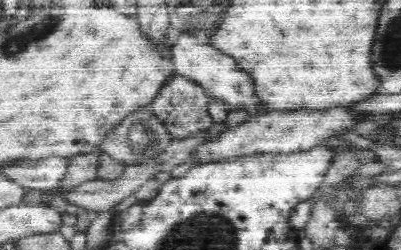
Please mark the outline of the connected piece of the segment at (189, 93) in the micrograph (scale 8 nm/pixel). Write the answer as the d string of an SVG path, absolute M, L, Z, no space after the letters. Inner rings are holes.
M177 74L166 83L159 95L150 103L148 110L160 122L170 139L182 140L206 133L207 130L218 126L209 112L211 102L211 97L199 85Z

